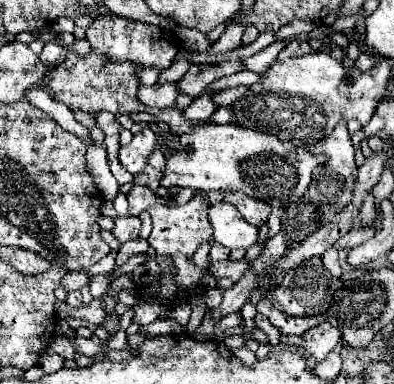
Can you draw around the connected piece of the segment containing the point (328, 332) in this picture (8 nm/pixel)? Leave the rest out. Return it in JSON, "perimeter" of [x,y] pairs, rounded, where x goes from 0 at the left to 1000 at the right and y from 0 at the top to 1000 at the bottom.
{"perimeter":[[[817,839],[787,859],[777,859],[761,875],[721,875],[716,880],[721,896],[766,901],[807,943],[822,938],[832,927],[832,917],[843,917],[863,885],[868,885],[868,865],[848,849],[838,849],[838,839]]]}

